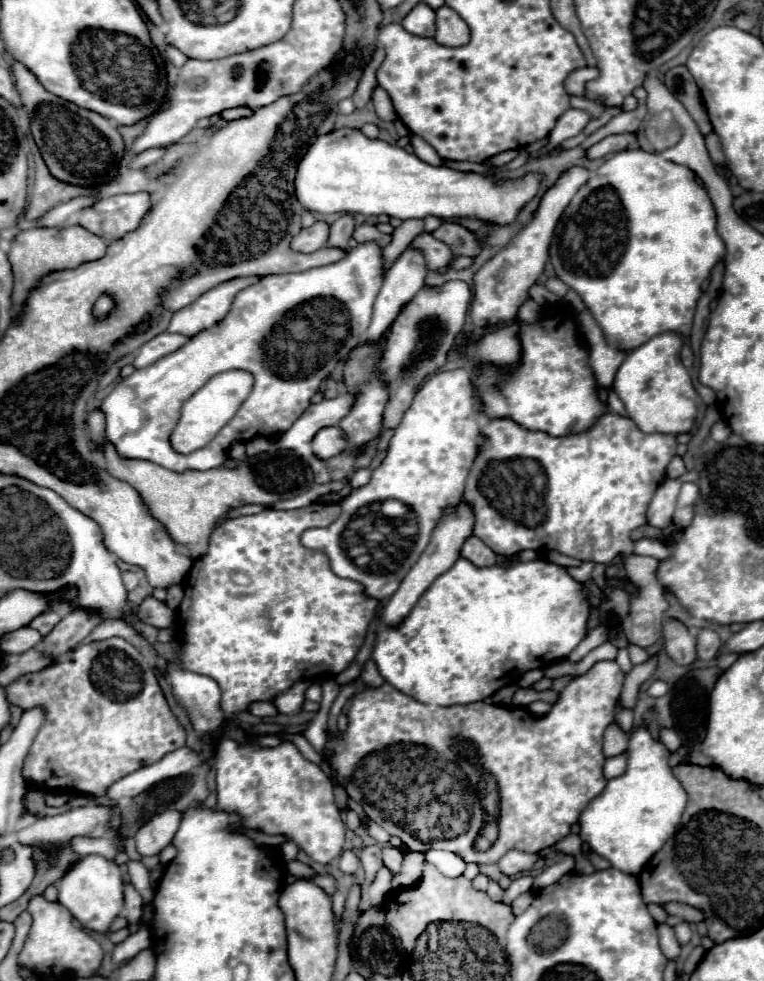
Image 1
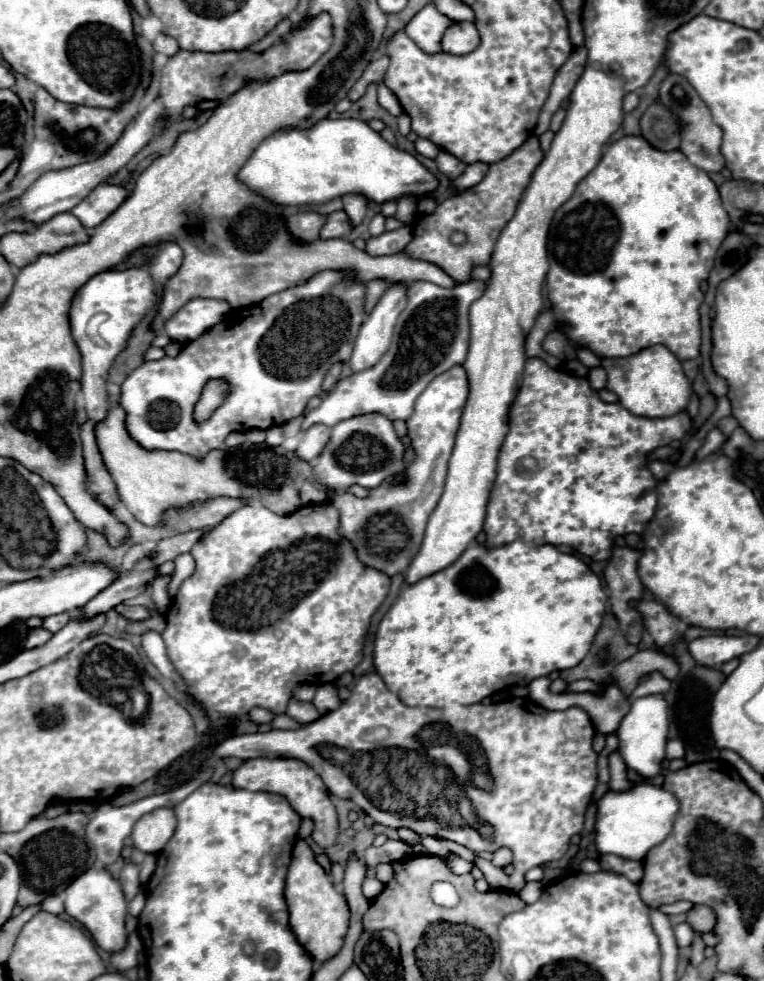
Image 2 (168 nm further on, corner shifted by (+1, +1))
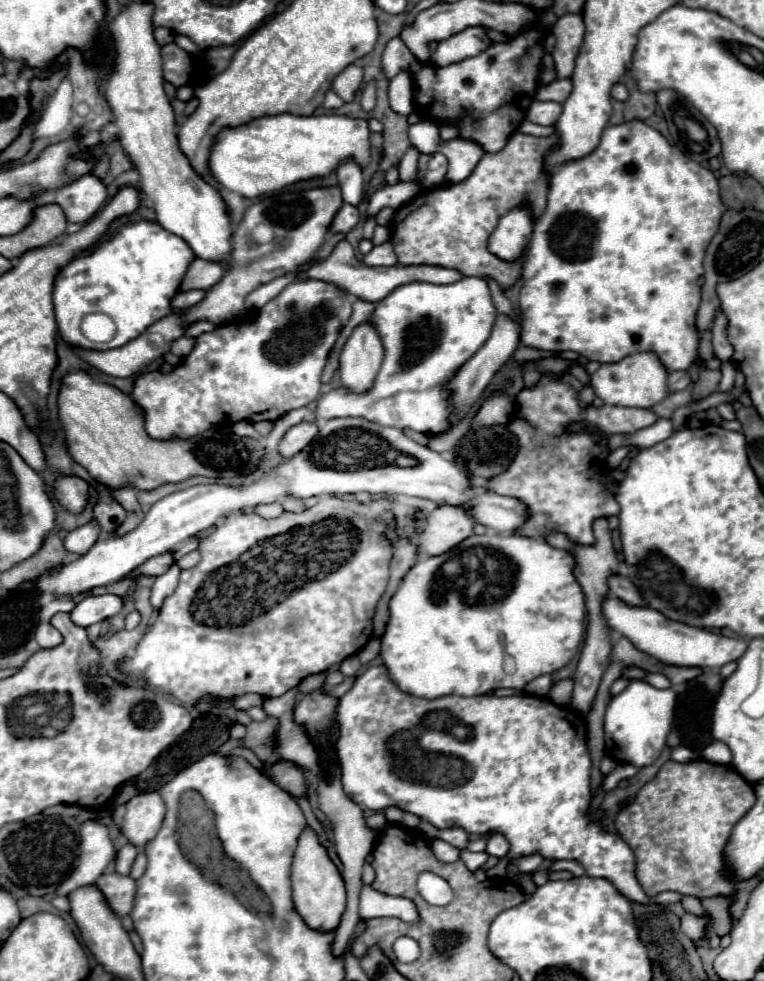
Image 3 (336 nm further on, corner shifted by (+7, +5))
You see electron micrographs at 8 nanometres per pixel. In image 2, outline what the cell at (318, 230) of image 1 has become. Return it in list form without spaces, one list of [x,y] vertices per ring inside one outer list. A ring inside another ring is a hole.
[[[334,212],[334,214],[328,214],[324,226],[320,228],[320,238],[322,240],[328,240],[328,238],[342,238],[344,234],[348,234],[352,230],[350,222],[348,222],[348,216],[344,212]]]

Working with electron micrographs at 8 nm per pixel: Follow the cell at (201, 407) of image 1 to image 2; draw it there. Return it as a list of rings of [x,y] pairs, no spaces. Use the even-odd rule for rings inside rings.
[[[216,378],[216,380],[208,380],[196,406],[194,406],[194,420],[200,424],[200,422],[206,422],[222,404],[224,404],[224,398],[228,398],[228,382]]]

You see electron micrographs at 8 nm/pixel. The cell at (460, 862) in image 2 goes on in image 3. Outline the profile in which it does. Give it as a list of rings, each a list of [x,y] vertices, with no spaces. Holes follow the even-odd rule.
[[[462,850],[462,854],[460,854],[460,858],[464,860],[464,864],[472,870],[472,872],[476,872],[476,870],[480,870],[484,864],[486,864],[486,860],[488,860],[488,854],[486,852],[468,852],[468,850]]]

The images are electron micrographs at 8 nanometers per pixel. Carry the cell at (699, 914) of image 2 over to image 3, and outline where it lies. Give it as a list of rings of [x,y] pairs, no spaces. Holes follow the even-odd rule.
[[[714,896],[714,898],[704,898],[702,906],[704,912],[710,918],[710,928],[718,936],[726,936],[732,930],[732,916],[730,916],[730,898],[726,896]]]

